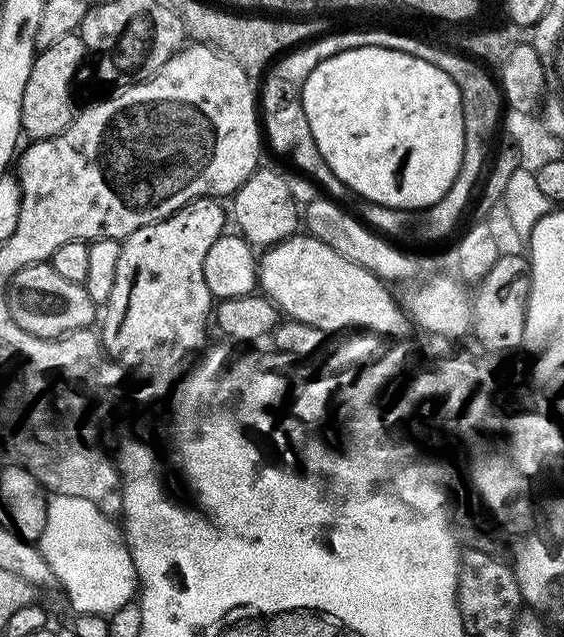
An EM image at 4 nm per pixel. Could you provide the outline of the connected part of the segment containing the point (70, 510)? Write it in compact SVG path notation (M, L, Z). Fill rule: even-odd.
M80 497L62 498L59 505L59 514L54 514L53 521L48 522L47 530L39 538L37 544L45 555L58 585L63 587L67 601L79 613L88 613L91 617L110 618L111 614L121 611L121 607L132 604L136 600L139 589L139 572L131 558L131 546L127 544L124 534L114 525L112 518L98 509L89 499Z

